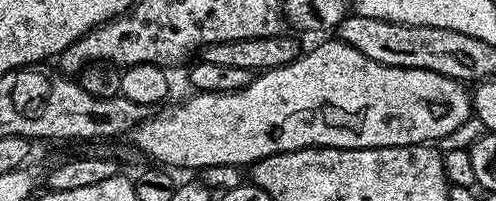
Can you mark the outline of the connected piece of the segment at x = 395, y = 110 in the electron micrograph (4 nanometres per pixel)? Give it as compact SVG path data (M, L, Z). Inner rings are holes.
M339 40L324 42L321 46L316 46L312 51L301 53L300 57L294 59L290 64L282 68L274 68L257 73L253 77L251 84L241 90L234 92L199 92L193 93L193 98L188 98L185 102L180 102L177 106L172 106L169 110L161 109L161 114L153 113L144 119L139 126L131 131L130 138L136 141L136 146L144 154L149 154L153 158L153 163L164 168L174 166L185 166L187 170L199 172L202 167L210 164L230 164L241 168L251 167L252 163L262 160L266 156L274 156L280 152L294 152L307 146L329 146L330 148L342 148L343 150L365 150L366 148L382 148L383 146L418 146L421 144L436 144L441 138L445 138L454 128L461 126L467 118L473 117L472 99L465 83L455 79L442 76L438 72L426 72L422 68L394 68L393 66L383 66L358 52L358 48L350 48L350 44Z

